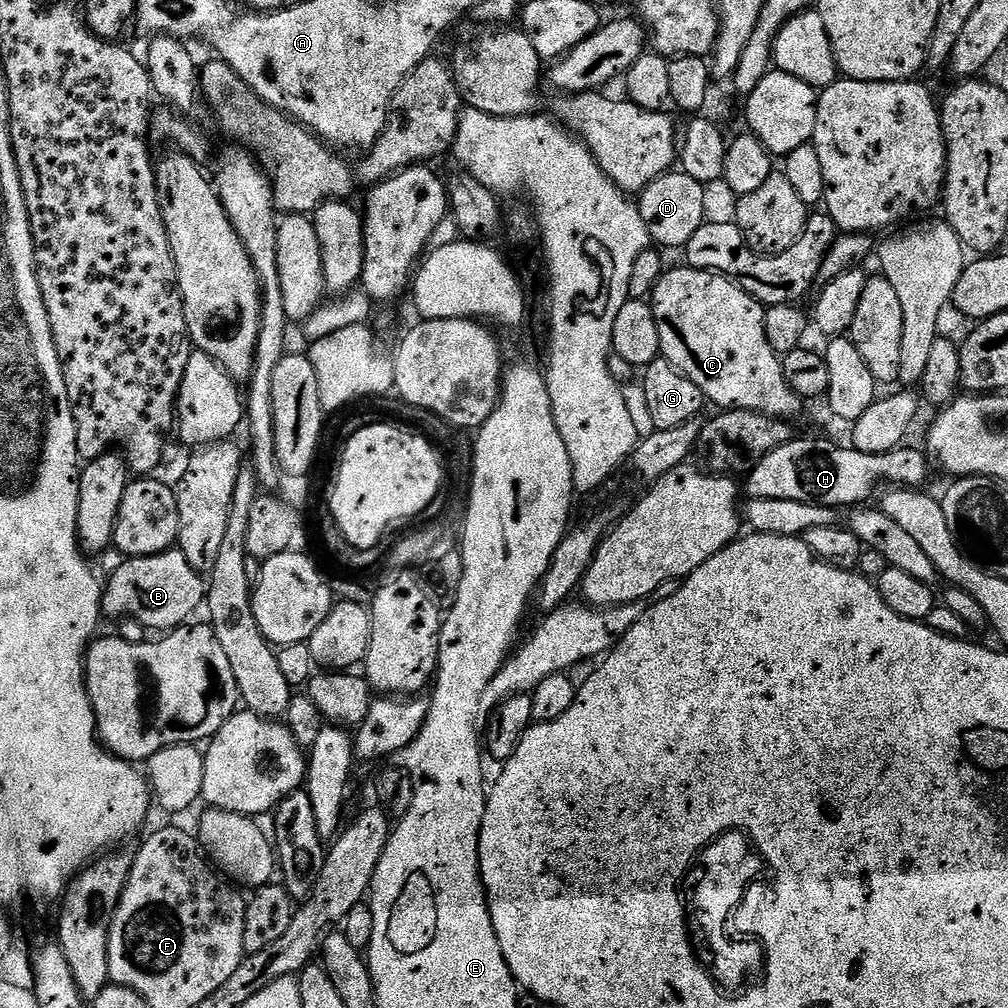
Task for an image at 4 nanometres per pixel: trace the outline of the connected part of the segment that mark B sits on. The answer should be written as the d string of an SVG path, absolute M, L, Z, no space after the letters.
M179 550L159 552L153 556L134 556L125 559L112 572L102 588L102 612L105 617L128 617L148 630L171 630L193 619L206 600L206 580L186 562Z

